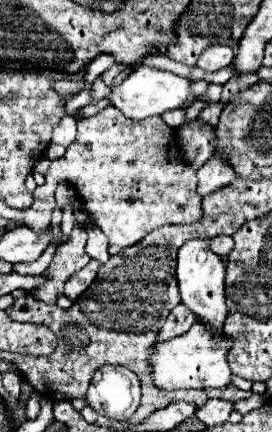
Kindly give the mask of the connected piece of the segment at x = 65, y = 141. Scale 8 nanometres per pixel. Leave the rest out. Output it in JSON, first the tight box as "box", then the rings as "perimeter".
{"box":[52,116,78,146],"perimeter":[[[64,116],[52,132],[52,142],[54,144],[62,144],[62,146],[70,146],[76,140],[76,126],[78,120],[74,116]]]}

